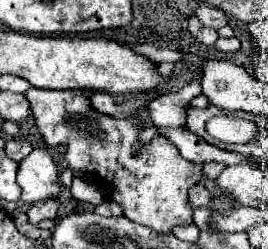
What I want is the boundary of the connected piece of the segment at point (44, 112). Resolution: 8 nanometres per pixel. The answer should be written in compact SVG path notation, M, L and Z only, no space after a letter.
M27 89L25 93L27 101L31 103L31 111L37 123L37 129L49 149L53 147L65 147L65 161L73 171L81 171L85 175L97 173L105 197L109 201L115 201L123 207L123 215L139 225L151 227L157 233L173 233L175 227L187 227L193 223L193 209L187 199L189 187L201 181L203 177L203 165L193 163L181 157L177 147L161 135L155 135L149 143L139 143L139 133L143 131L143 125L139 117L111 117L103 115L97 109L93 109L89 97L85 91L45 91L45 89Z

